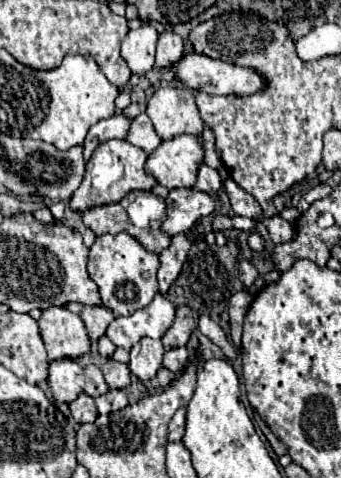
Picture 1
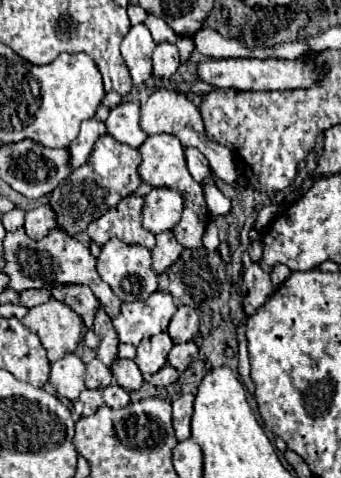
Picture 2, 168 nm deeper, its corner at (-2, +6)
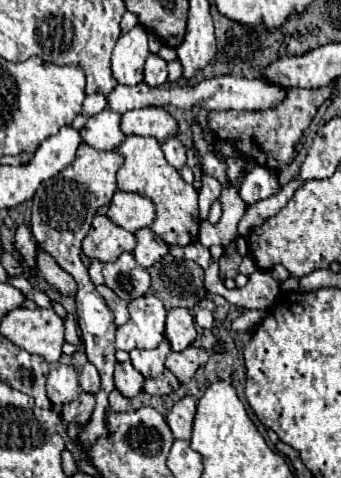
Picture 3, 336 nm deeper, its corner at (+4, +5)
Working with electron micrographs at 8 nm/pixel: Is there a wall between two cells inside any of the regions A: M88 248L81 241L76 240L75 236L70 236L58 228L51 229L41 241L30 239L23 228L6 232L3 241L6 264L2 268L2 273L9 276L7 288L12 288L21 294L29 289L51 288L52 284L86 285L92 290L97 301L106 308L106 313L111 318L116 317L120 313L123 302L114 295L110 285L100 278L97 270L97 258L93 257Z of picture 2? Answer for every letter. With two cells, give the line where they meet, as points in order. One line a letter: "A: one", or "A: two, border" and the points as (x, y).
A: one

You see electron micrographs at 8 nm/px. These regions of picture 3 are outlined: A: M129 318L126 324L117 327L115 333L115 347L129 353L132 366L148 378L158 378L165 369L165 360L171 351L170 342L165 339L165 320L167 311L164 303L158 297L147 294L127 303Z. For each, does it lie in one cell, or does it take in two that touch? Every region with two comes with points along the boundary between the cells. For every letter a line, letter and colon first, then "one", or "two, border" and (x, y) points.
A: two, border (165, 339), (162, 339), (151, 349), (135, 348), (129, 353)

